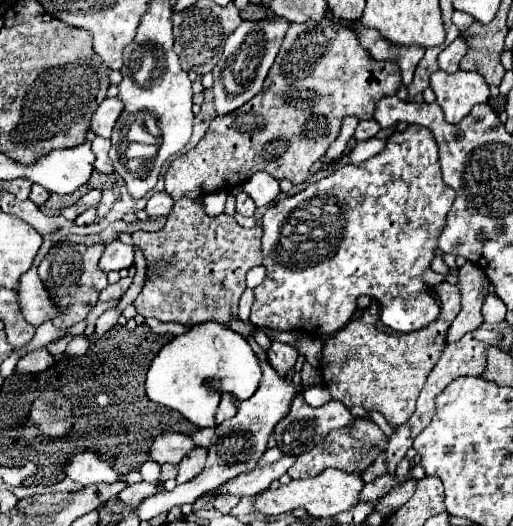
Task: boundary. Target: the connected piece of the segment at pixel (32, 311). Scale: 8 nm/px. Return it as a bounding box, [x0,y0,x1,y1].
[18,237,60,327]

